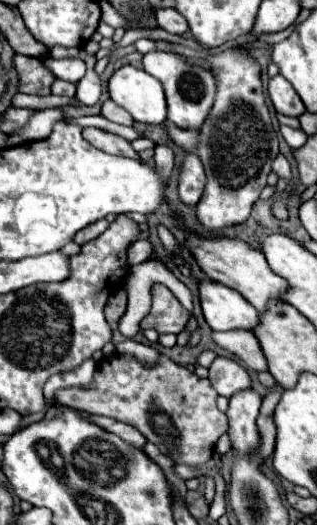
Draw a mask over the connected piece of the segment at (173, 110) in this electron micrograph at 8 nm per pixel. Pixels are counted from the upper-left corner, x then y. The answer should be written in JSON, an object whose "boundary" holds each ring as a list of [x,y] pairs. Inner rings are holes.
{"boundary":[[[151,51],[143,57],[143,69],[161,81],[167,97],[167,119],[175,123],[181,129],[193,129],[197,131],[199,125],[207,119],[207,113],[211,111],[211,105],[215,101],[215,77],[209,73],[209,69],[203,69],[199,65],[187,63],[179,55],[163,53],[163,51]]]}

